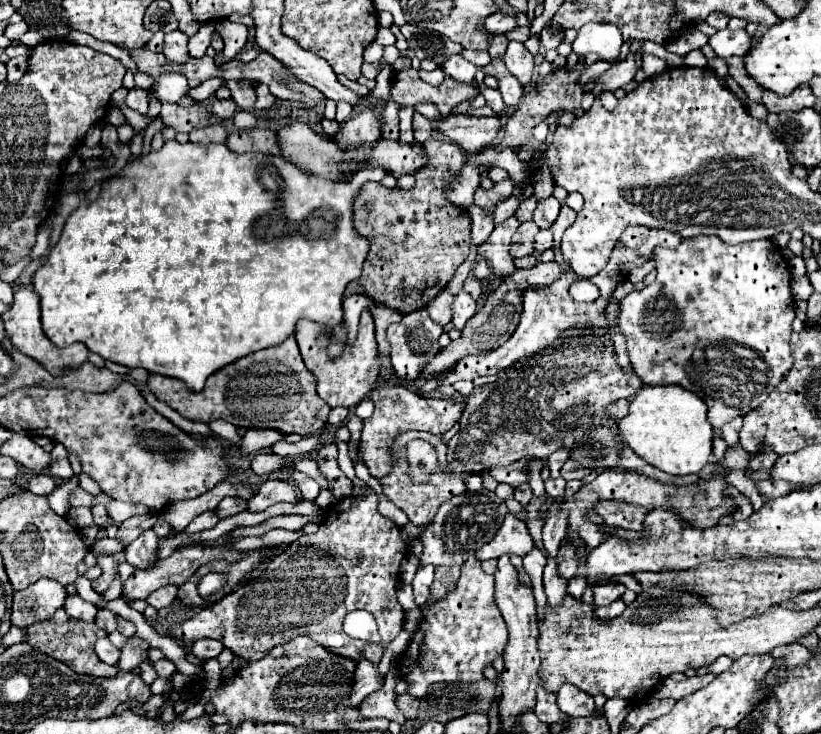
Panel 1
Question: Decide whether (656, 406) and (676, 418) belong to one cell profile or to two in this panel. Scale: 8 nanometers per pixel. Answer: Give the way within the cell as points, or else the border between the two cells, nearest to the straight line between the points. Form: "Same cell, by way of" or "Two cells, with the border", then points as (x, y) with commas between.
Same cell, by way of (666, 408)

